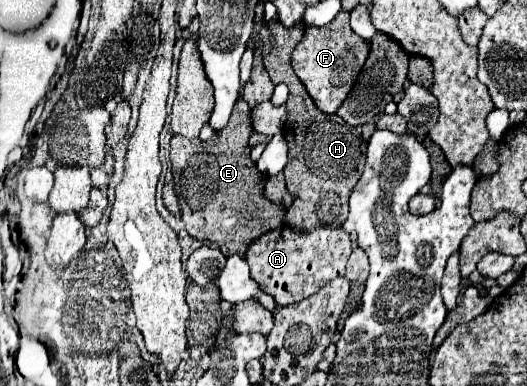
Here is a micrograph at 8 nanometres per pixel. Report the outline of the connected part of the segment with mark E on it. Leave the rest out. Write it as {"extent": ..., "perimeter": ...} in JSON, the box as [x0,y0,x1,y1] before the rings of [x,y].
{"extent":[169,100,285,256],"perimeter":[[[237,100],[227,126],[217,130],[211,140],[203,142],[201,138],[185,138],[181,134],[171,138],[169,160],[185,230],[197,240],[217,244],[225,256],[243,256],[253,240],[285,222],[285,210],[263,196],[265,176],[249,158],[247,140],[251,132],[251,108],[245,100]]]}

